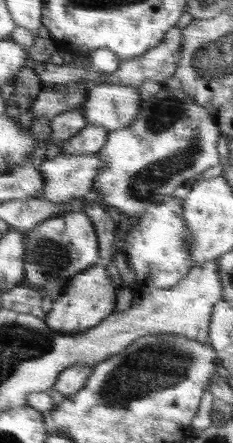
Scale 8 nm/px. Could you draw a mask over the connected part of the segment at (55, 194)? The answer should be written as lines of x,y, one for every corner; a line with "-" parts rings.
60,153
51,160
44,160
39,169
43,175
43,196
41,199
51,203
69,203
71,200
81,198
93,187
93,180
101,168
99,153
87,153
79,155
66,155

